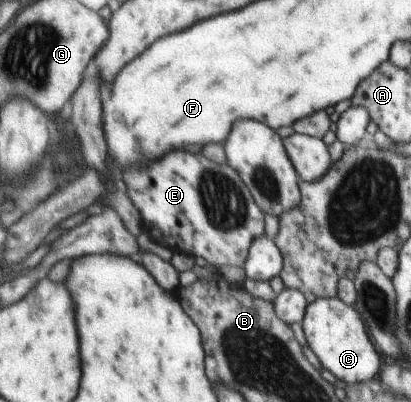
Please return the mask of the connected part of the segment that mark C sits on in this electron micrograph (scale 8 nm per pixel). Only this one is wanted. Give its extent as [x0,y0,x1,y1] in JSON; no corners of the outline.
[301,296,380,385]

